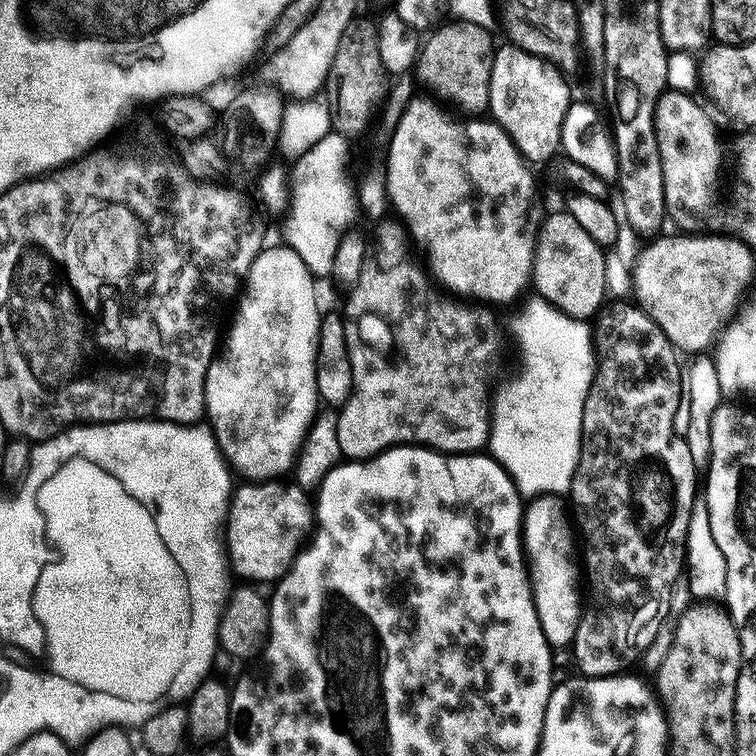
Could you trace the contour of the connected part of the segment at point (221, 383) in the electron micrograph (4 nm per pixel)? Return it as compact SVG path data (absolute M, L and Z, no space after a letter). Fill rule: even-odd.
M265 246L261 248L260 253L256 255L254 258L254 262L250 266L250 270L248 271L248 275L242 285L242 291L239 293L238 301L240 300L240 305L236 308L236 313L232 316L232 325L228 328L228 337L223 337L222 340L222 347L217 351L212 365L208 368L208 373L206 374L206 402L204 403L206 409L206 420L207 423L210 425L212 429L212 434L216 438L216 444L220 447L220 453L224 455L224 459L231 471L235 473L237 477L243 478L245 481L248 482L268 482L271 481L273 478L280 478L276 476L284 476L287 474L288 471L293 471L294 465L297 463L298 457L305 447L306 444L306 437L308 435L308 431L310 428L313 427L314 421L318 415L318 409L316 407L321 407L322 401L320 399L320 395L318 394L318 386L316 385L316 348L317 345L320 343L320 321L322 319L322 307L320 308L320 304L316 301L316 284L317 281L314 279L312 272L308 268L307 264L298 256L298 254L294 251L294 249L281 246L281 248L271 248L271 246Z

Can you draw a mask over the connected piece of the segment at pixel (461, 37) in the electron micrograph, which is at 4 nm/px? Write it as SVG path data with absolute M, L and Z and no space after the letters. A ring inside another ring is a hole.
M457 18L452 22L453 24L441 23L427 37L429 40L425 39L421 43L414 76L420 79L420 84L426 91L433 92L432 96L437 101L445 100L446 103L453 104L458 111L479 117L489 111L490 74L494 55L491 36L493 33L481 25L475 25L474 22Z

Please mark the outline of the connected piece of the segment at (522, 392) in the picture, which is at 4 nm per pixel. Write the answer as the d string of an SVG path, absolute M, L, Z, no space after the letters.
M529 296L512 320L512 336L520 351L520 373L513 380L506 381L491 397L486 448L492 459L508 472L521 497L535 498L572 491L574 470L580 457L582 410L596 372L596 354L592 347L592 334L585 321L559 312L540 296Z

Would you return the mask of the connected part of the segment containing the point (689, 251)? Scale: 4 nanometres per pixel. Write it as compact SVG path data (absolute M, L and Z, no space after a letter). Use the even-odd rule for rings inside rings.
M667 234L661 235L659 238L653 239L640 253L636 256L636 265L632 268L632 292L635 303L644 311L644 313L654 321L656 325L664 331L666 338L670 338L670 342L681 353L692 352L691 354L700 354L705 351L704 348L713 343L714 332L712 336L712 324L717 326L723 325L725 321L733 315L735 308L737 307L736 299L740 296L740 291L747 286L752 280L752 256L754 256L753 249L749 248L743 240L739 238L733 238L731 240L728 236L708 236L712 234L675 234L676 236L667 236Z

